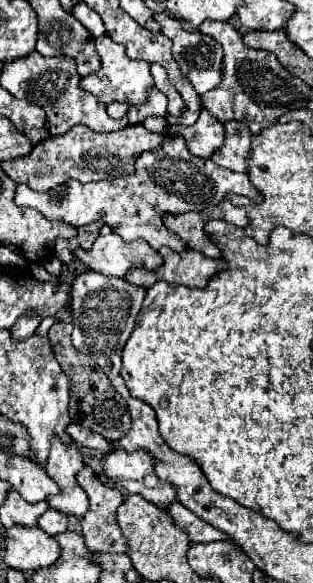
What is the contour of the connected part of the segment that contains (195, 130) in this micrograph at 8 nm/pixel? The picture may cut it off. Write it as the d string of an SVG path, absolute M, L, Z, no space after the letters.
M208 111L200 113L200 119L192 127L168 127L168 133L184 137L192 155L210 157L224 145L224 125Z

